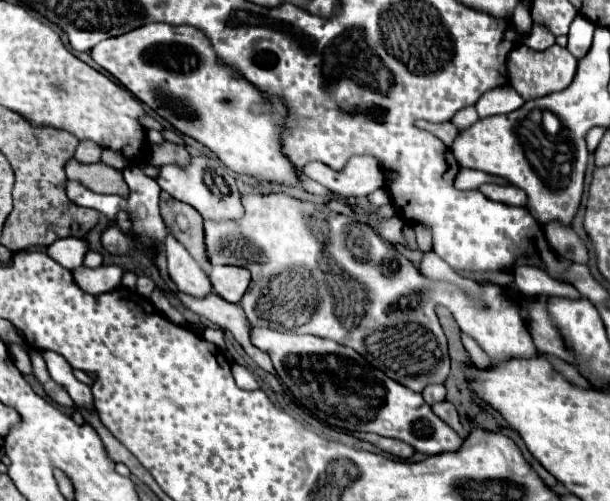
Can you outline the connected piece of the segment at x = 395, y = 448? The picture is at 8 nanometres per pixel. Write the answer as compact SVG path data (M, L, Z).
M357 433L357 437L363 441L369 441L371 445L379 447L381 451L387 451L387 453L401 457L401 459L409 459L415 453L415 449L411 445L407 445L405 441L399 441L399 439L387 439L387 437L375 435L375 433Z

